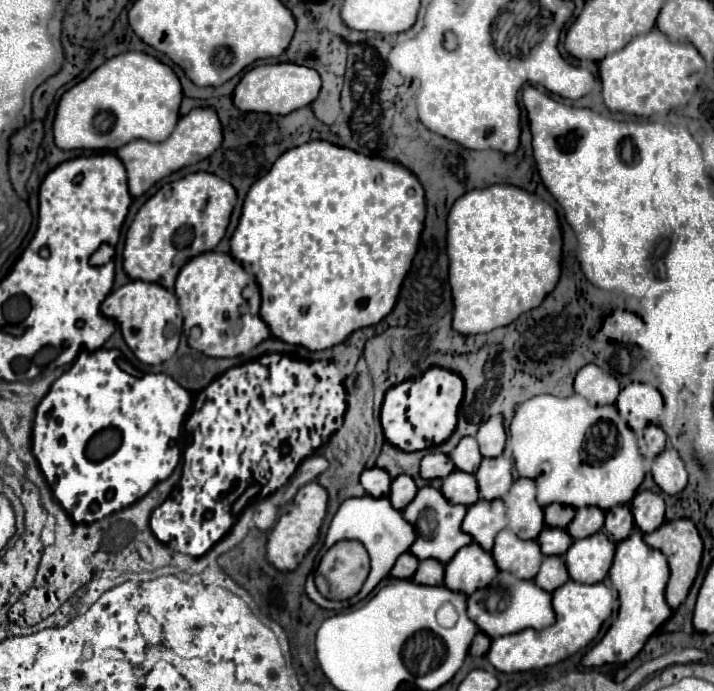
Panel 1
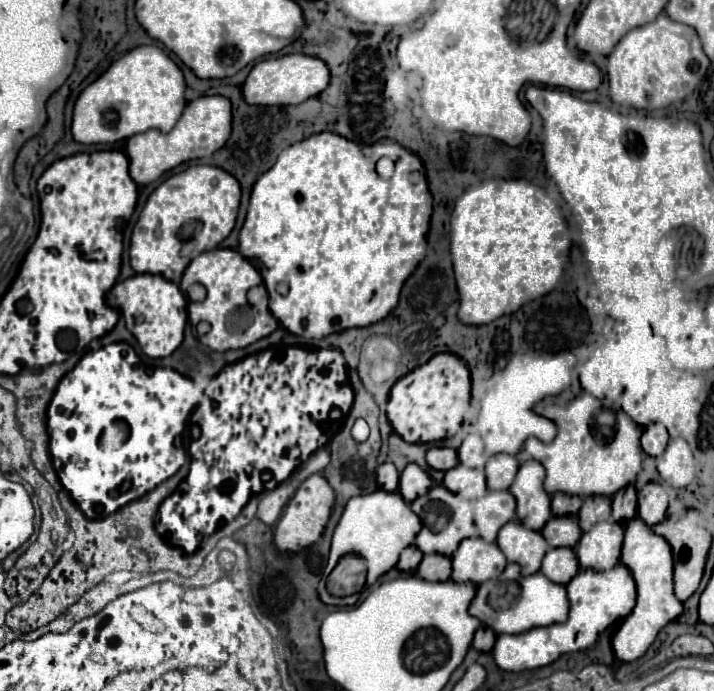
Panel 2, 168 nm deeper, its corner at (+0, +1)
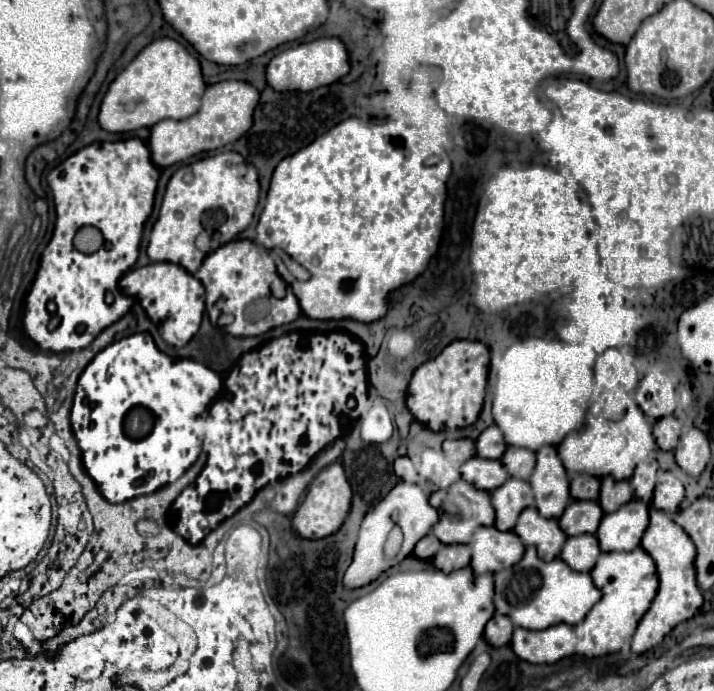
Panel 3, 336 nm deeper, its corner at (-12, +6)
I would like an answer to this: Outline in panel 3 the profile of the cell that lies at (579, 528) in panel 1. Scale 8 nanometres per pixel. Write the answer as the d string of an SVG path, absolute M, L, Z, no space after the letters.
M612 476L602 478L602 490L600 490L600 506L604 506L604 512L618 510L624 506L624 502L630 502L634 498L634 490L628 480L614 480Z

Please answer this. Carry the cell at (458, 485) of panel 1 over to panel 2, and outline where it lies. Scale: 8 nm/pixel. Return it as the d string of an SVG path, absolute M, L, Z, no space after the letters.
M458 465L444 475L444 487L448 487L452 493L464 497L464 499L478 499L484 495L486 489L486 479L484 473L478 469L468 469L464 465Z

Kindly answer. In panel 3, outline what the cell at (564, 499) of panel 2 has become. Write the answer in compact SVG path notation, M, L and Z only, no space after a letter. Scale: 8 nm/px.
M584 474L572 476L570 478L570 494L572 494L572 498L598 500L600 478L596 478L596 476L584 476Z

